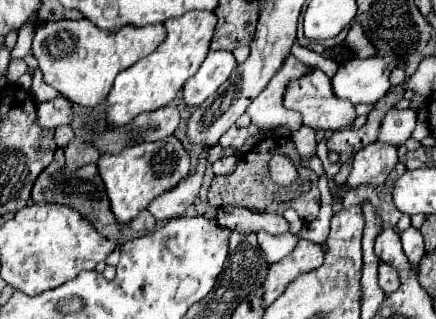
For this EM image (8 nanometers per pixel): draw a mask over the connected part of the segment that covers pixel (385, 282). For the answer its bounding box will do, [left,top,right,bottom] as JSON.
[379,264,399,292]

